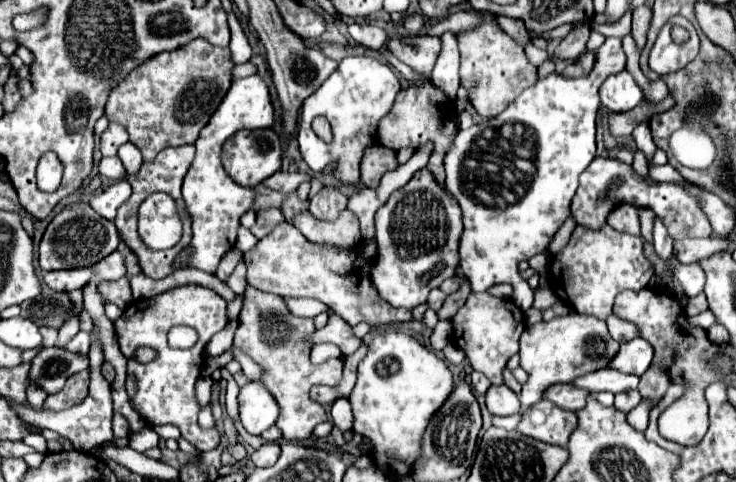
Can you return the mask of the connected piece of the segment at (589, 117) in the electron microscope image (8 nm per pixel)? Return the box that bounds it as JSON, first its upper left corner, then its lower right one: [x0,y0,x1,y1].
[444,38,626,310]

